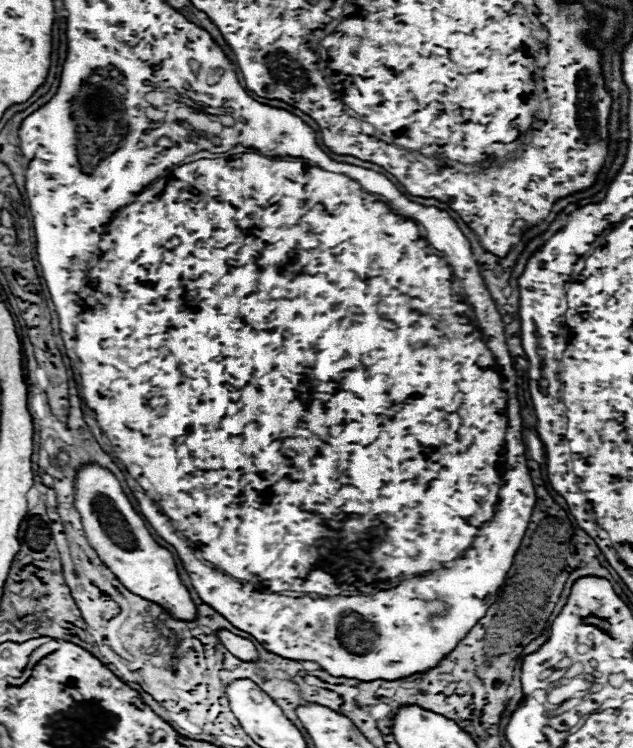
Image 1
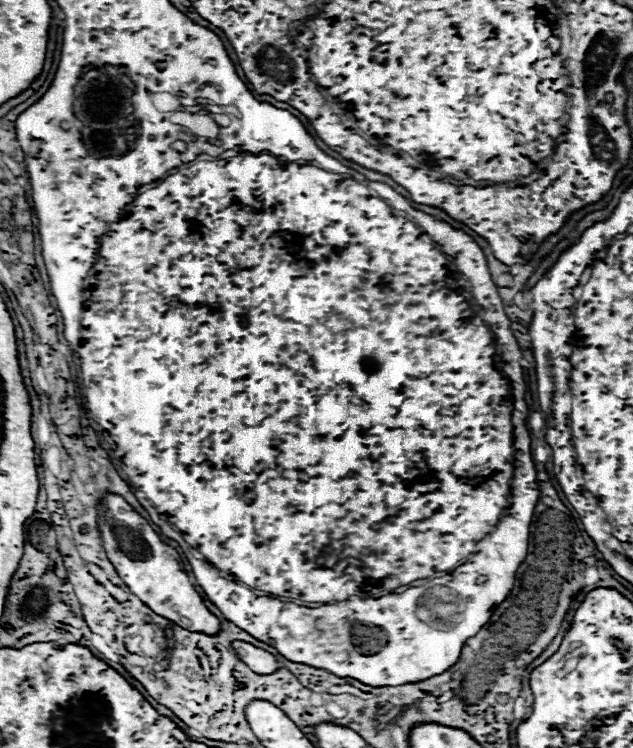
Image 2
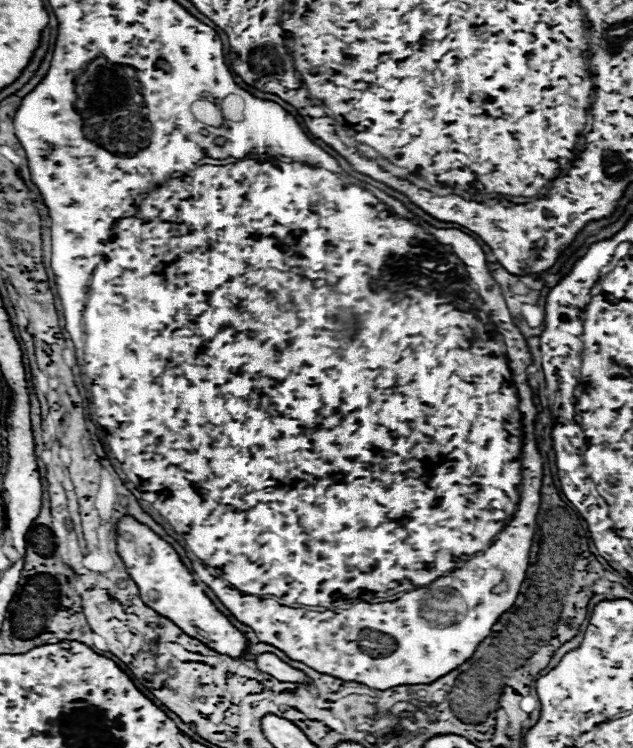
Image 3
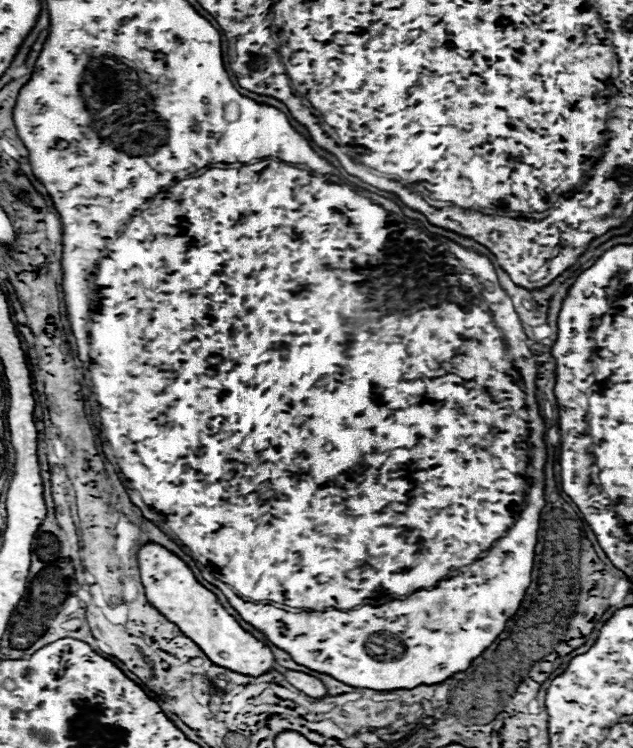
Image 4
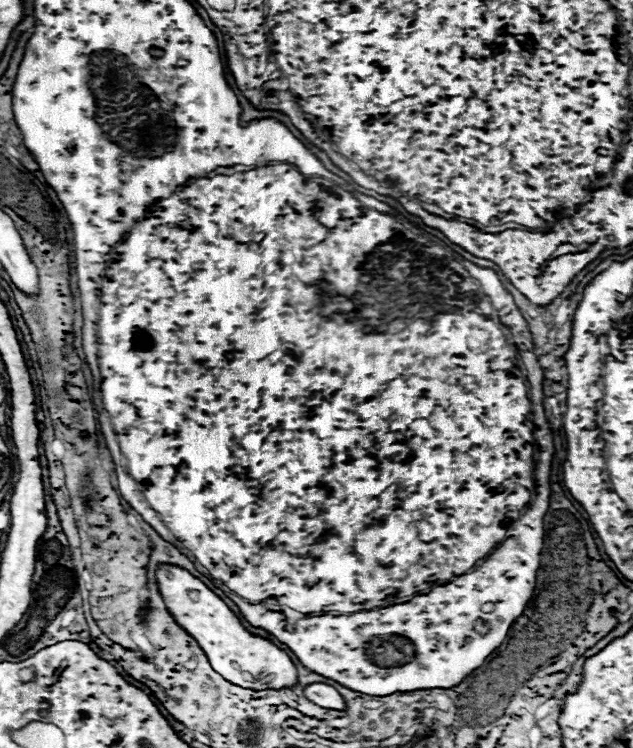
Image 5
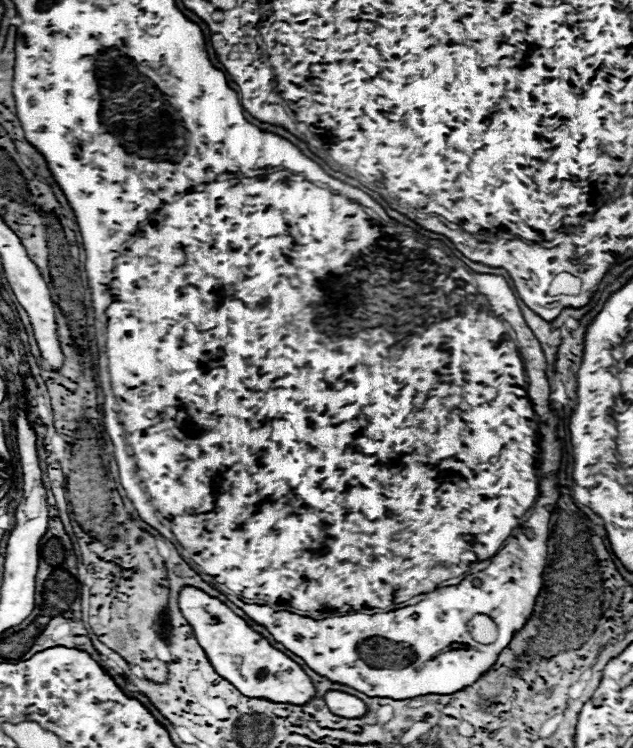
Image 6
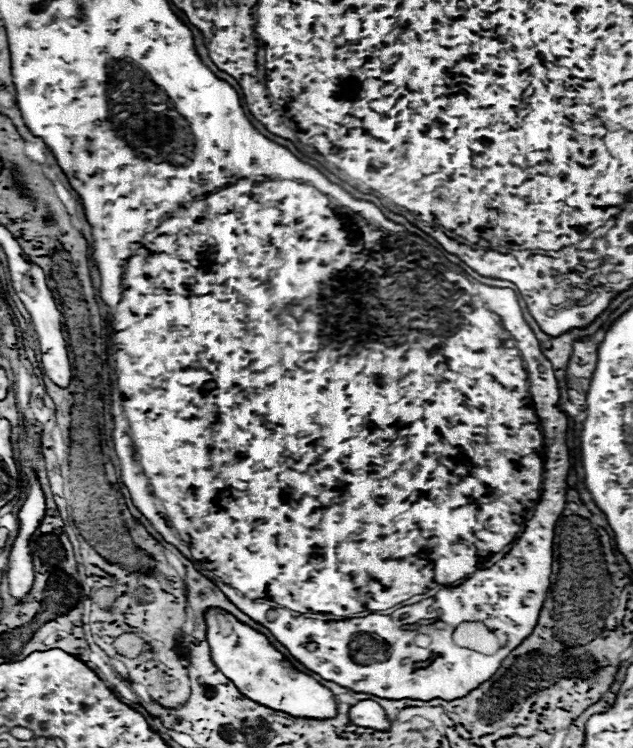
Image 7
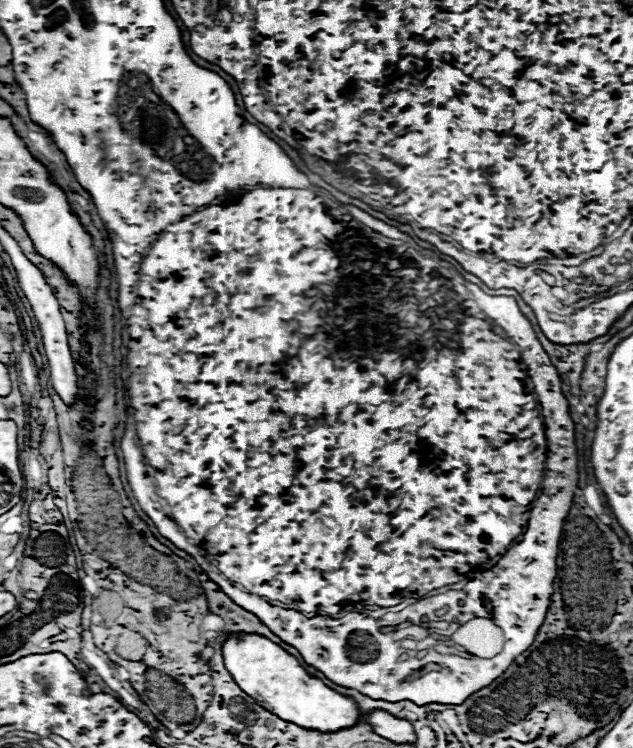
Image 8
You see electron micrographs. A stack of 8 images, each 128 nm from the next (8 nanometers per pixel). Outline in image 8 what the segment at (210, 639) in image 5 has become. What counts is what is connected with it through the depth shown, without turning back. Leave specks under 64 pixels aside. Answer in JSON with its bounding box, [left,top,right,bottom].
[222,634,362,732]

